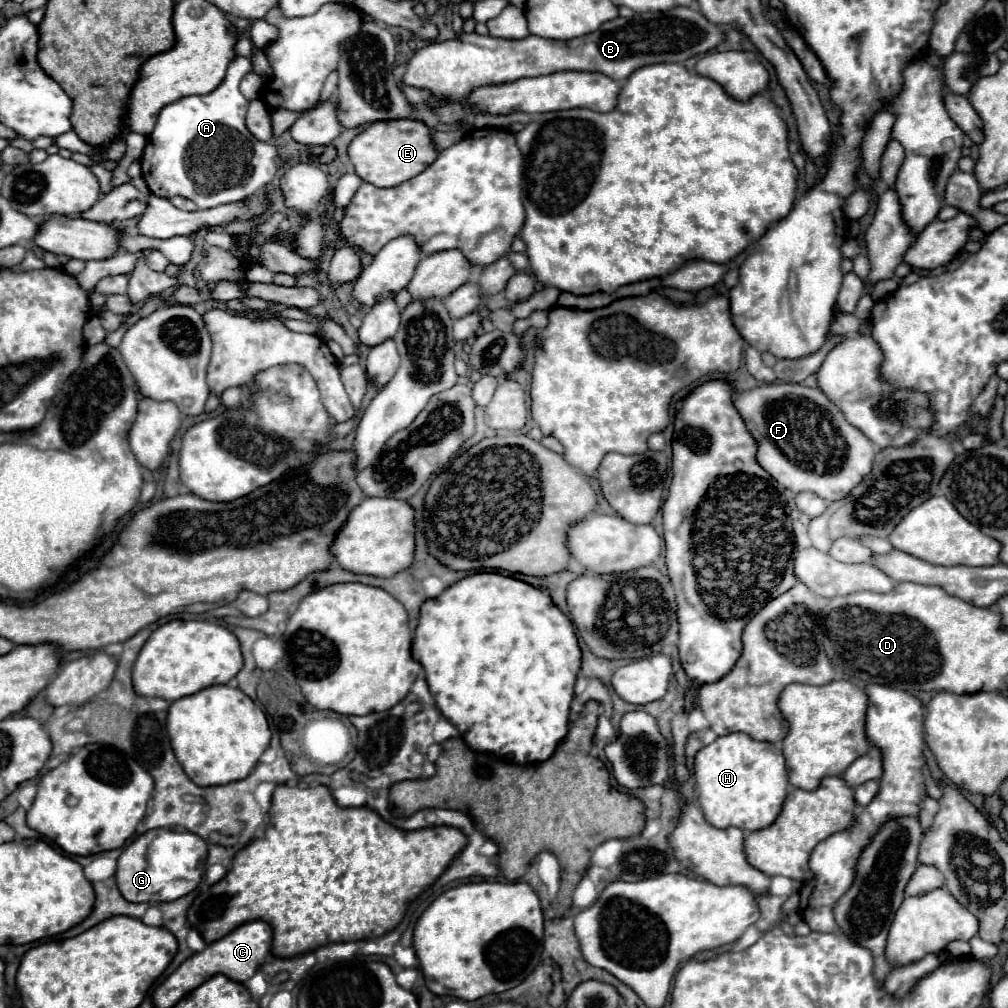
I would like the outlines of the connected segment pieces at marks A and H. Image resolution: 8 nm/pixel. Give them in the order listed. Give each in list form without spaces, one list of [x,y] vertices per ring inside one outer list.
[[[236,57],[230,63],[224,81],[212,93],[184,97],[176,103],[166,105],[160,111],[156,127],[148,135],[148,141],[146,141],[144,173],[142,173],[144,181],[148,183],[150,191],[156,197],[170,199],[170,197],[180,195],[180,197],[194,201],[198,205],[198,209],[212,209],[222,203],[242,201],[242,199],[254,195],[258,189],[262,189],[264,185],[268,185],[274,179],[274,175],[278,171],[278,165],[276,165],[278,145],[274,141],[266,141],[266,143],[258,141],[246,127],[248,101],[240,93],[238,85],[240,85],[242,77],[250,71],[252,71],[250,59]]]
[[[730,733],[702,747],[694,763],[694,779],[700,789],[698,805],[714,827],[740,827],[758,831],[770,827],[782,811],[788,795],[788,771],[778,745],[752,741],[746,733]]]

